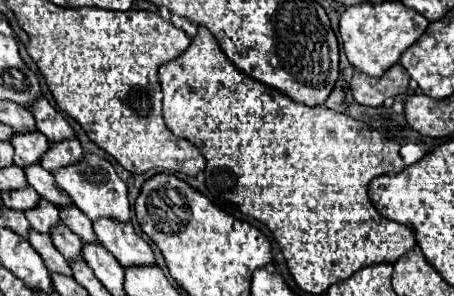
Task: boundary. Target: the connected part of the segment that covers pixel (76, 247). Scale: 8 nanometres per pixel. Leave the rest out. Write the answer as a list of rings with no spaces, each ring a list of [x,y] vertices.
[[[59,222],[59,228],[55,228],[55,232],[51,232],[51,242],[55,244],[55,248],[67,258],[67,260],[77,260],[81,258],[81,238],[77,234],[73,234],[63,222]]]

